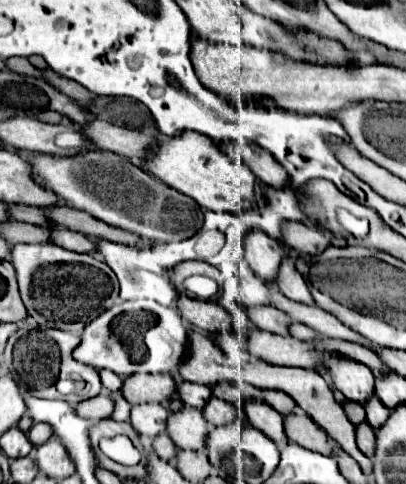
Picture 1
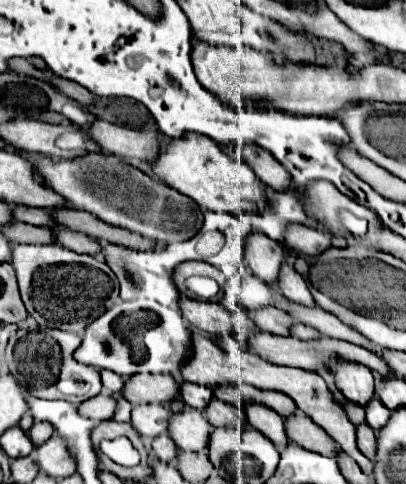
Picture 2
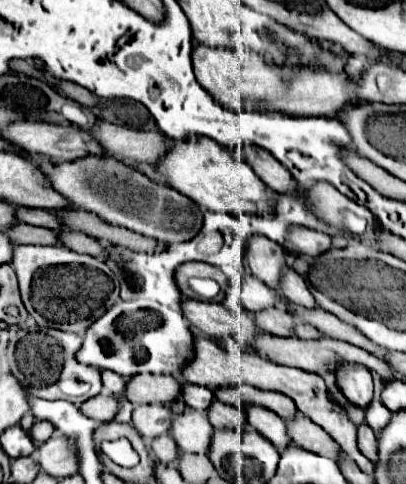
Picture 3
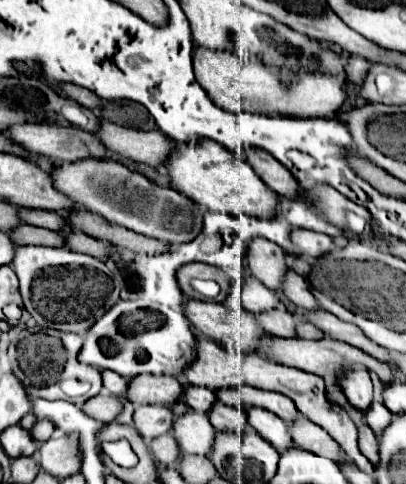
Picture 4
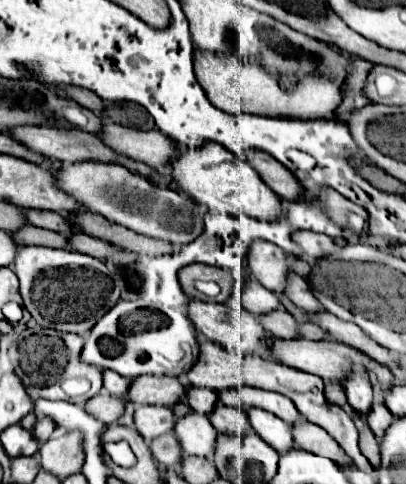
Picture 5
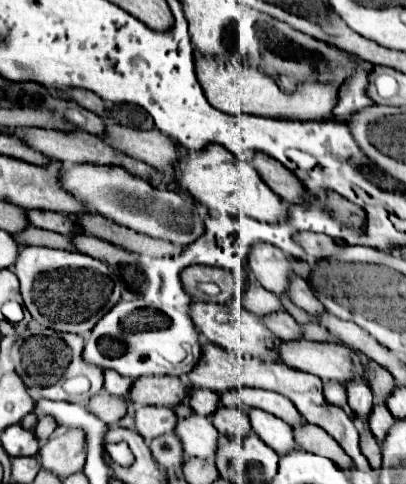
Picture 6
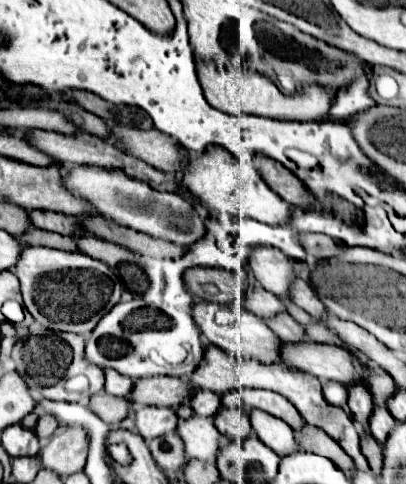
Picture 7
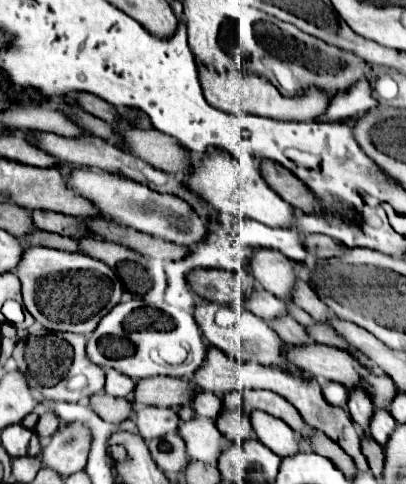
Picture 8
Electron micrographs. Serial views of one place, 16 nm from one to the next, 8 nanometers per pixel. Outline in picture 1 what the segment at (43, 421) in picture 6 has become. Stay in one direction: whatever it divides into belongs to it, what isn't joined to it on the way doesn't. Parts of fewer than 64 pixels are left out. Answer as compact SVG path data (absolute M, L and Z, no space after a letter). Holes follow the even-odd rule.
M34 424L32 428L30 428L30 432L28 432L28 438L32 440L32 444L34 446L40 446L40 444L44 444L48 438L52 436L52 426L50 424Z

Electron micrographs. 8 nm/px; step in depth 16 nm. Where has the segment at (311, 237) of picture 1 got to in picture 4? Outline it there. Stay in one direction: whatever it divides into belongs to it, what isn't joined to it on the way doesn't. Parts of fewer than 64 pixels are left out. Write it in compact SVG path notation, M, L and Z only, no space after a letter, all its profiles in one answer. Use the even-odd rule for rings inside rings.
M292 230L290 240L306 254L306 256L314 256L320 258L328 252L334 252L334 242L330 240L330 236L326 234L318 234L312 230Z

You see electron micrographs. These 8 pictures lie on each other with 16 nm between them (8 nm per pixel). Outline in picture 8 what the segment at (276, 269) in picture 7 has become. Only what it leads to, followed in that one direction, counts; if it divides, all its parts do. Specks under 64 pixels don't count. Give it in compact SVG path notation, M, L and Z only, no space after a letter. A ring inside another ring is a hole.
M258 250L252 256L250 270L264 290L272 292L282 300L292 298L292 288L296 284L296 274L292 262L276 250Z

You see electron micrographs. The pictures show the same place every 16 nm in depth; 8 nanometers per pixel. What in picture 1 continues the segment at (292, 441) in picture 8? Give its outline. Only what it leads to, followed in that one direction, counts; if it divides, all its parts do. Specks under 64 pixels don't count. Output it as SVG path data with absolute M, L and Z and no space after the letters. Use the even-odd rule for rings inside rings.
M250 400L250 402L244 404L244 414L246 414L246 420L250 422L250 426L254 426L260 432L264 432L276 444L286 440L282 416L274 408L266 406L264 402Z

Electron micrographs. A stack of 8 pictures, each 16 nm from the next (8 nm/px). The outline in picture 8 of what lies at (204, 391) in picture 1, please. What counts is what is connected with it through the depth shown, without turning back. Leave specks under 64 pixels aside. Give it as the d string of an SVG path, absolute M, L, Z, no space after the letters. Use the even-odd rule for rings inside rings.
M198 392L194 402L192 402L192 408L196 410L196 416L204 416L208 420L216 420L216 416L222 412L224 404L212 392Z

